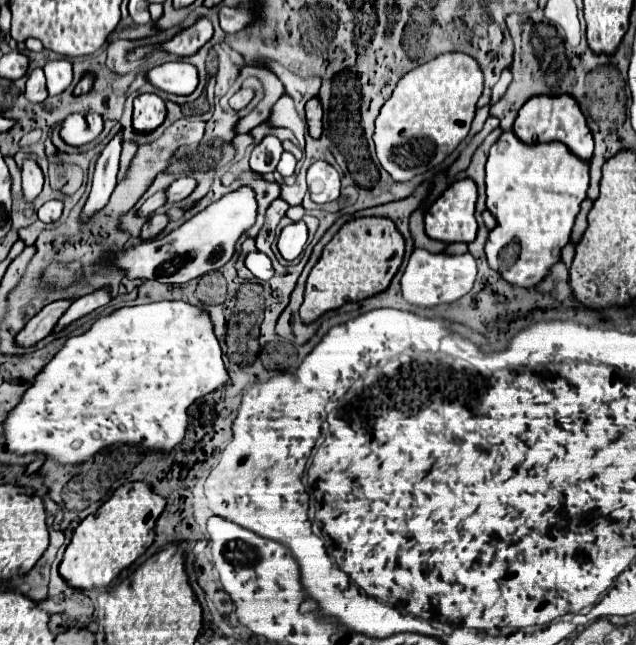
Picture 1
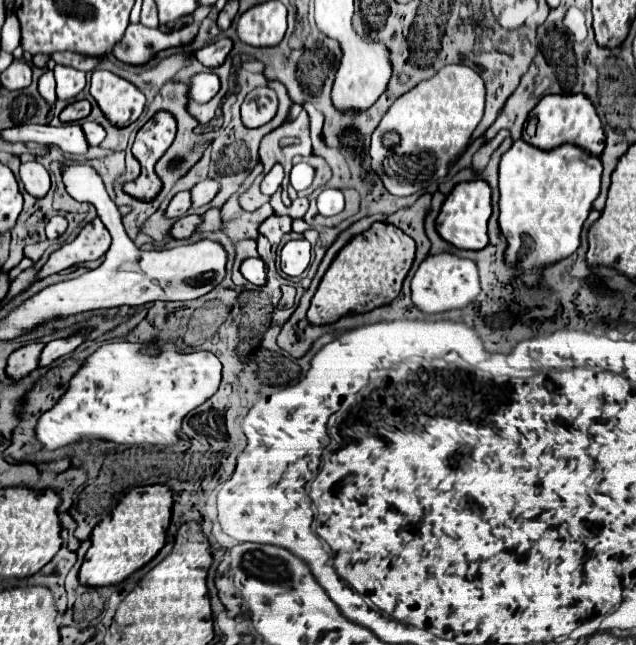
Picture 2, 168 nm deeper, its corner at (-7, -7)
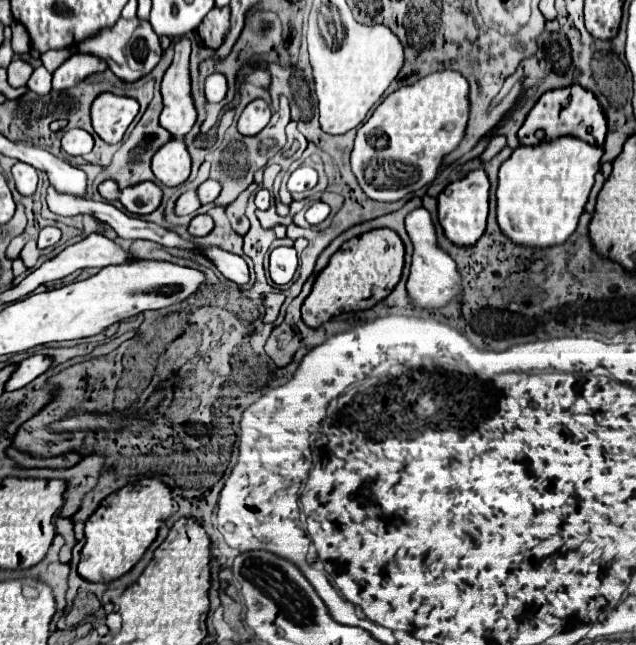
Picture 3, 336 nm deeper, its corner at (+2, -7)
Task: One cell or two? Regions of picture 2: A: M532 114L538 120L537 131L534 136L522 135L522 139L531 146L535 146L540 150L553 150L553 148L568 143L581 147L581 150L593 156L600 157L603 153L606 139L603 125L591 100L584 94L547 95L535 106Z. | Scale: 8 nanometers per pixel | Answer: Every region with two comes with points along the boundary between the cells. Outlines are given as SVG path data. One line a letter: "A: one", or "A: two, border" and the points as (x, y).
A: one

